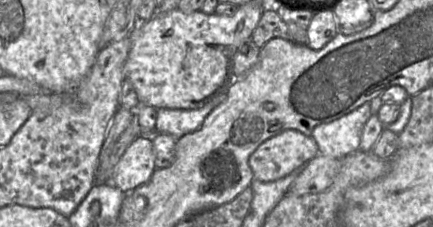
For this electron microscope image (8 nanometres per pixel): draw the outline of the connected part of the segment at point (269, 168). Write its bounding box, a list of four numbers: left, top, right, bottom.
[250,130,319,182]

